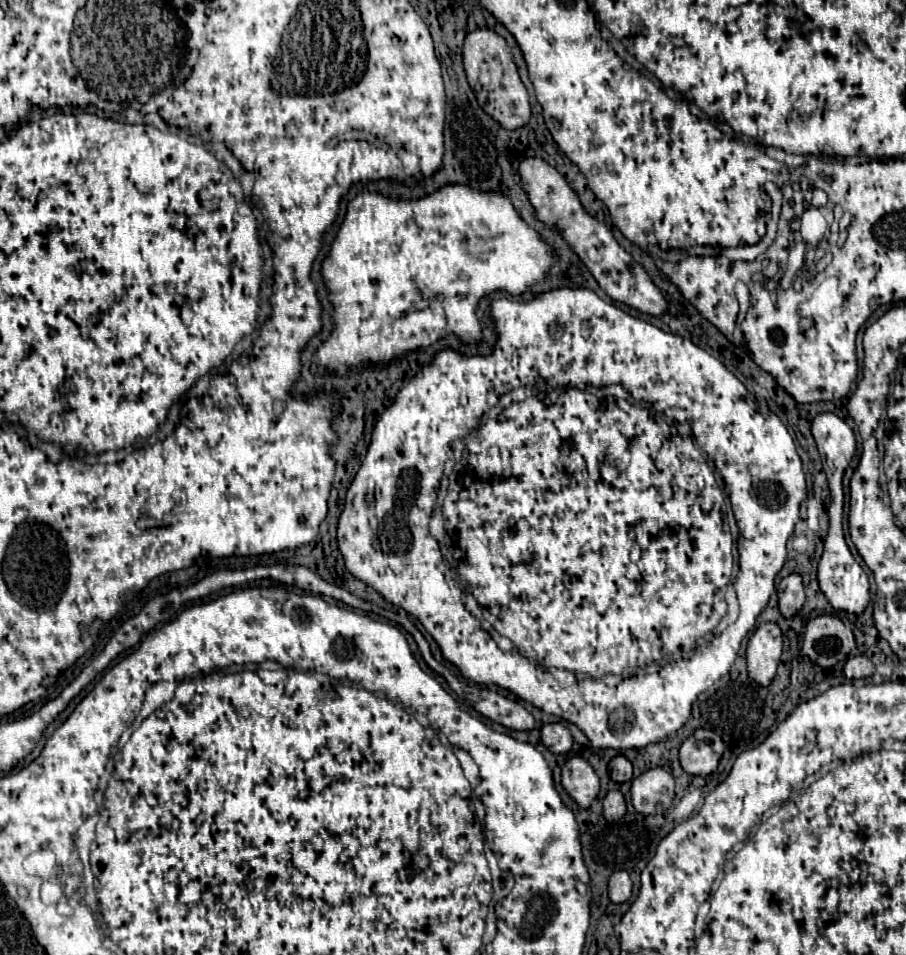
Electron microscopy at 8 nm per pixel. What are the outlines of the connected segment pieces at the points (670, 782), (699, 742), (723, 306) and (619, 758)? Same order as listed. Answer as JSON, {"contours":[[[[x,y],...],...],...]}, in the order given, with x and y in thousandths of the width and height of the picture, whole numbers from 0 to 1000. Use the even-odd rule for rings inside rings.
{"contours":[[[[731,803],[715,805],[698,818],[695,830],[698,843],[704,851],[733,851],[744,839],[744,814]]],[[[768,763],[751,782],[753,805],[762,812],[784,812],[799,788],[799,776],[784,763]]],[[[766,267],[766,269],[757,269],[751,275],[726,273],[726,280],[740,290],[740,294],[753,305],[753,309],[773,326],[773,330],[781,334],[786,340],[790,340],[808,357],[808,349],[815,332],[815,315],[810,309],[810,296],[815,294],[815,286],[810,286],[808,273],[790,267],[788,269]]],[[[680,791],[671,801],[671,809],[673,809],[675,818],[680,818],[680,820],[695,818],[698,816],[698,799],[689,791]]]]}

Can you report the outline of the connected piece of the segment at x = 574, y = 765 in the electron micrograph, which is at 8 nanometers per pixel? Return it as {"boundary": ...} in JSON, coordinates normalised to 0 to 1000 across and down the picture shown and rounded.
{"boundary":[[[634,791],[625,797],[620,805],[620,822],[640,845],[651,845],[651,841],[662,830],[660,812],[656,809],[653,801],[640,791]]]}

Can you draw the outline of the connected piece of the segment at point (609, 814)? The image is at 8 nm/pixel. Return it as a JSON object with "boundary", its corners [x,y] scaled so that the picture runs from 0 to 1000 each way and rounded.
{"boundary":[[[682,826],[671,828],[671,832],[667,835],[667,855],[669,855],[669,860],[682,860],[684,855],[689,855],[689,851],[691,851],[689,832]]]}

